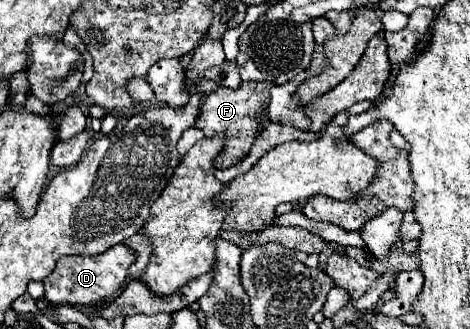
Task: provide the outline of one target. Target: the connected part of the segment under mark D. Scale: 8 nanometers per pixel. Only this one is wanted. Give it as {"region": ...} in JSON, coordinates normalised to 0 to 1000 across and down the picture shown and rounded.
{"region":[[[262,742],[236,748],[228,766],[219,766],[211,778],[138,778],[134,790],[126,790],[126,802],[109,827],[109,839],[100,839],[91,851],[96,906],[104,912],[109,930],[121,930],[121,924],[151,924],[151,930],[211,924],[223,906],[236,906],[240,894],[249,894],[249,881],[257,881],[266,869],[270,821],[283,796],[287,796],[287,772]]]}

